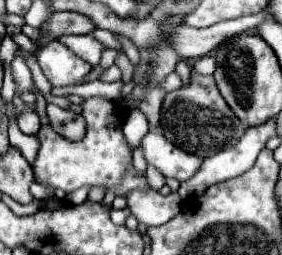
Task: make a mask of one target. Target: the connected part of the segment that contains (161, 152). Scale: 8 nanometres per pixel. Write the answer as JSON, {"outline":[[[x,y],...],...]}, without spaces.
{"outline":[[[148,131],[142,139],[142,151],[148,165],[156,167],[164,177],[188,181],[202,165],[202,159],[174,147],[162,133]]]}

